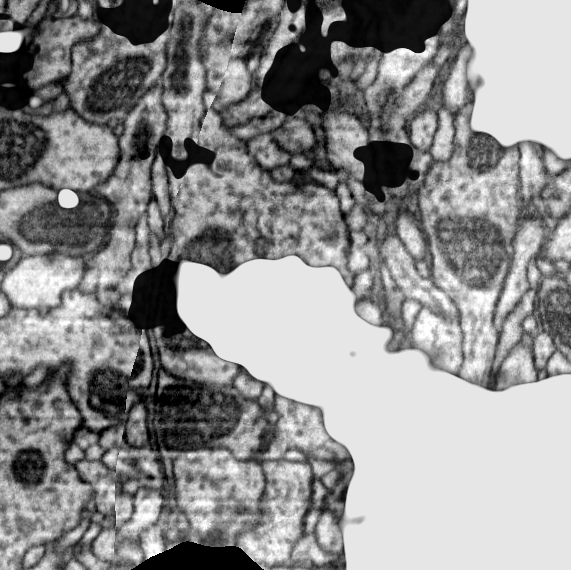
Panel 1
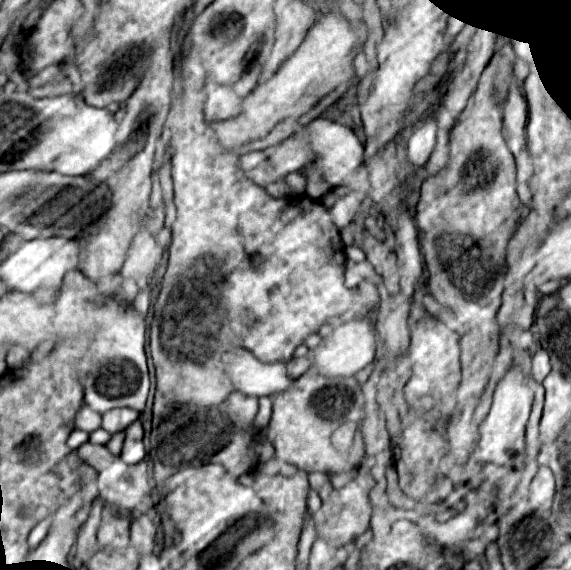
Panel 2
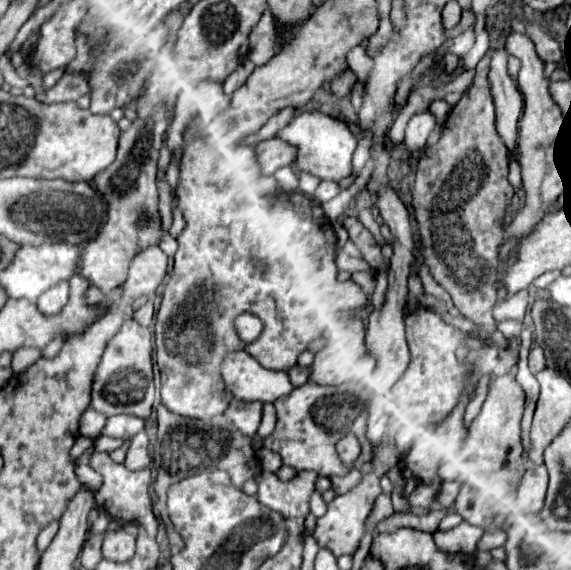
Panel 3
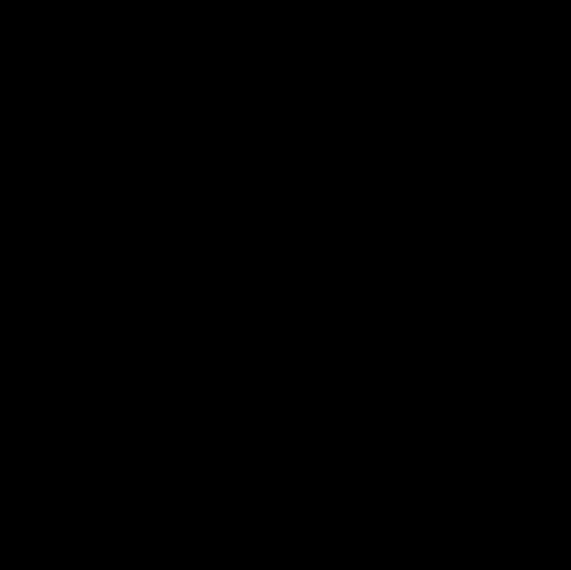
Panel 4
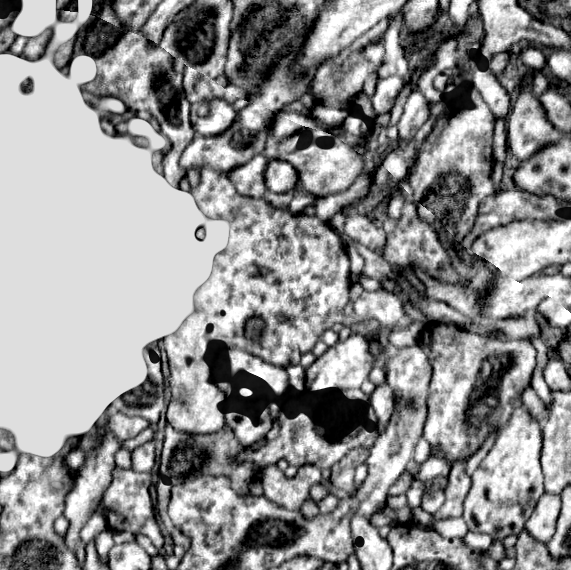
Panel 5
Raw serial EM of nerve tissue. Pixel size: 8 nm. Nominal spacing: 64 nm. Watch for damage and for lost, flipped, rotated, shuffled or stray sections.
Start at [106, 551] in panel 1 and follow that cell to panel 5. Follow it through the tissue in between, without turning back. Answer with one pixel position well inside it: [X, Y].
[129, 562]

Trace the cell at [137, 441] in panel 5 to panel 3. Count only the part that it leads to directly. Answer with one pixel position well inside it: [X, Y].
[107, 445]

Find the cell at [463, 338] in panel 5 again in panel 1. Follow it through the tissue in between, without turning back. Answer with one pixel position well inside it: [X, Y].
[437, 341]

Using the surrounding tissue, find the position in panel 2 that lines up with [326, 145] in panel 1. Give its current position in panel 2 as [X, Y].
[323, 162]

